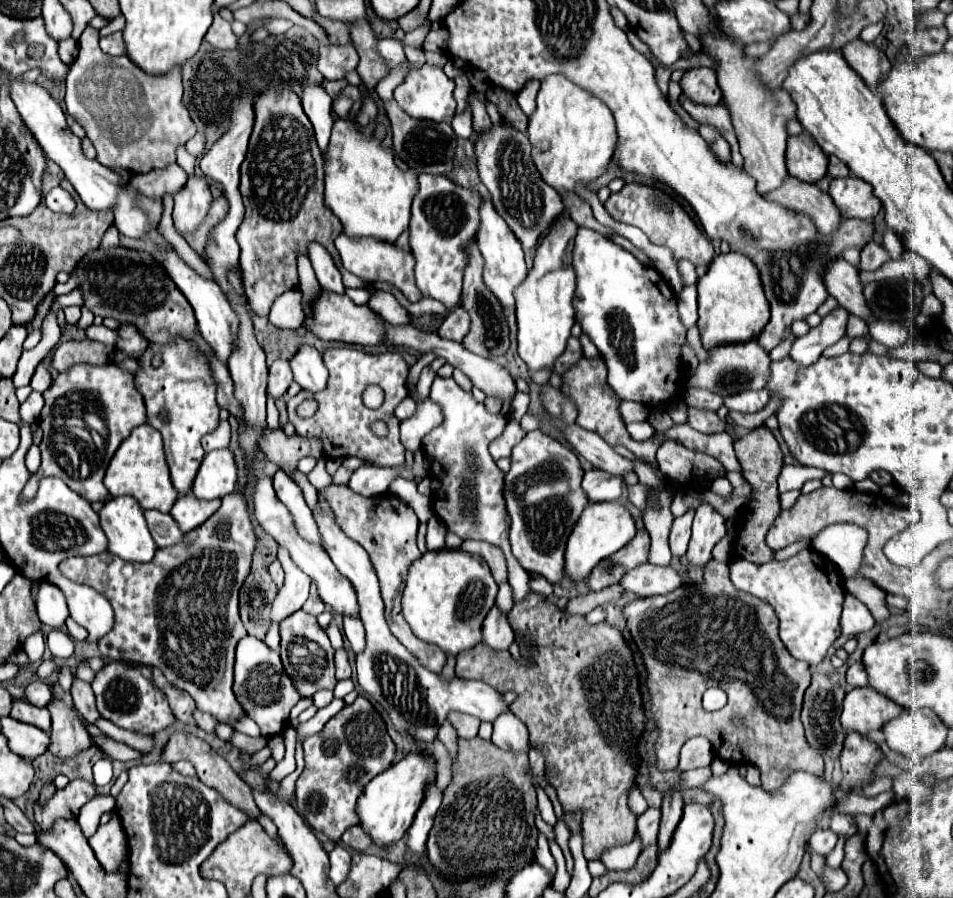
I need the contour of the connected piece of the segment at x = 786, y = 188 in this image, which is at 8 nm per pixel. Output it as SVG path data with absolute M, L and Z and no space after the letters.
M787 177L787 181L783 181L779 189L773 189L763 197L767 201L777 201L797 213L809 215L817 231L823 235L831 235L841 223L839 209L835 207L827 193L819 191L815 183L803 183L795 177Z

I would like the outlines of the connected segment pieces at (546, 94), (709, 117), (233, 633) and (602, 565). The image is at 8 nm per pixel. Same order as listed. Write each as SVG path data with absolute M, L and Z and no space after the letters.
M563 75L545 77L535 103L537 109L529 117L527 133L533 145L531 155L543 181L557 191L575 191L575 183L579 181L591 185L605 173L615 151L615 121L611 109Z
M681 95L679 97L679 103L683 105L683 109L699 123L699 125L711 125L711 127L715 127L725 139L727 139L727 143L731 145L731 155L733 155L733 159L731 159L731 163L735 165L735 167L741 167L743 165L743 157L741 157L741 153L739 153L739 143L737 143L737 137L735 137L735 131L733 131L733 125L731 125L731 115L729 115L729 111L727 111L727 107L725 105L715 105L715 107L709 107L709 105L697 105L697 103L693 103L691 99L687 99L685 95Z
M235 491L227 497L221 497L219 511L215 511L207 523L199 525L191 533L185 533L179 545L171 545L167 549L159 547L149 563L127 563L105 551L91 557L65 559L59 569L71 581L91 585L93 589L103 593L113 607L113 629L97 643L101 657L159 667L175 687L187 691L195 699L201 711L215 715L221 723L229 723L229 719L243 715L243 709L237 703L231 685L235 645L247 635L239 619L239 589L251 569L255 543L257 539L253 523L249 519L247 499L241 491Z
M637 531L637 535L617 553L613 553L611 557L605 557L603 561L599 561L599 565L589 573L587 577L587 587L589 591L601 591L609 585L615 585L621 581L623 573L627 573L629 569L647 563L649 557L649 533L647 531Z

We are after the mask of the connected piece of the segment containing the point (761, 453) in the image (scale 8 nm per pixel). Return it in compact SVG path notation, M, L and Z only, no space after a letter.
M761 425L761 427L749 431L745 437L737 439L735 441L735 453L737 453L739 463L743 465L743 477L753 485L753 495L755 495L755 499L747 505L749 515L739 515L737 547L735 547L737 551L735 553L741 559L753 563L767 563L774 560L775 555L775 552L767 547L765 535L767 535L767 529L771 527L771 523L775 521L775 517L781 511L779 493L777 493L777 477L779 477L781 467L783 467L783 455L781 455L781 449L779 449L773 433L765 425Z

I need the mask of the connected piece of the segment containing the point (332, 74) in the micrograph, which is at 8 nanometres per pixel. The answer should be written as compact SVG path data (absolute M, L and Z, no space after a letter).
M321 45L317 69L325 79L343 79L345 73L357 69L359 55L353 45Z

